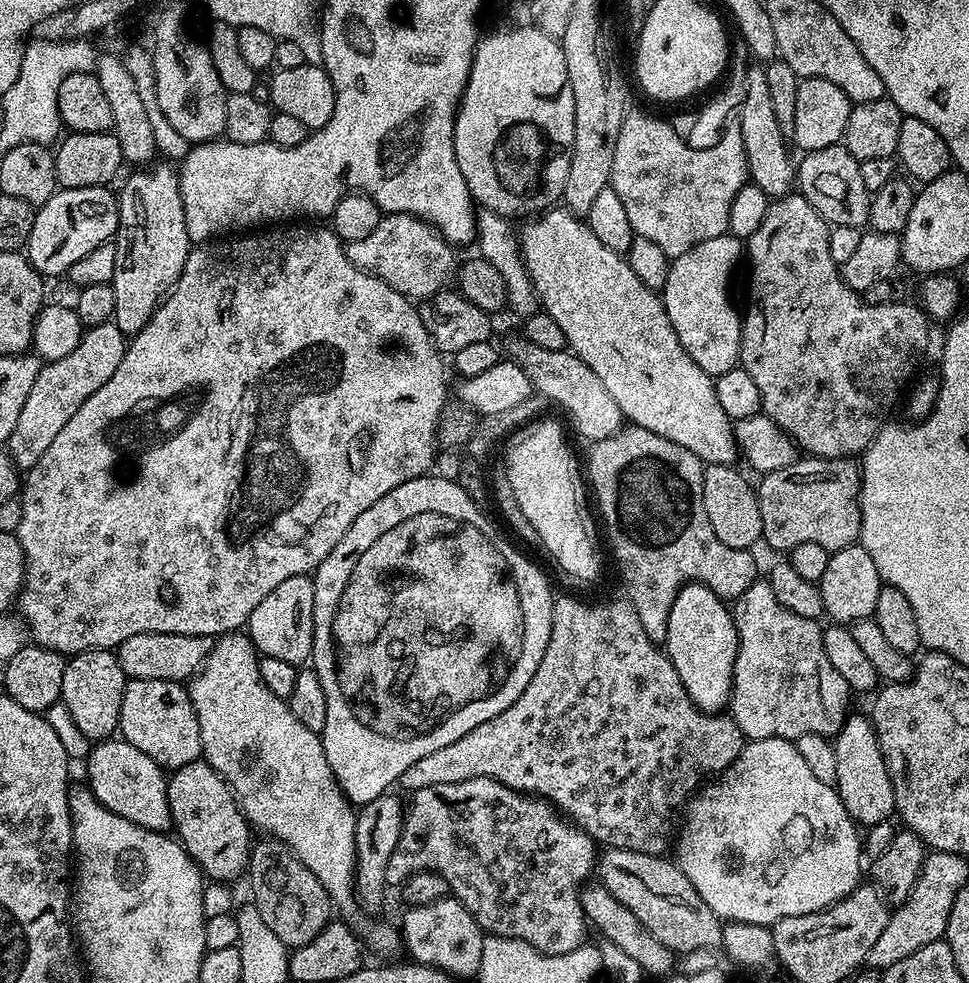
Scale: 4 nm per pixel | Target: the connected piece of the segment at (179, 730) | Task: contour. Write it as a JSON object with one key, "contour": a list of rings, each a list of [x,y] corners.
{"contour":[[[128,680],[122,694],[122,710],[120,711],[119,735],[130,746],[138,746],[142,754],[154,758],[159,768],[175,770],[190,762],[201,759],[202,738],[198,718],[194,714],[194,706],[188,697],[188,689],[183,683],[174,680]]]}

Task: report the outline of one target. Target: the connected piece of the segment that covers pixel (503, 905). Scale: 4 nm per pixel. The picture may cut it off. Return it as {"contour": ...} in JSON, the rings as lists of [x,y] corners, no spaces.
{"contour":[[[470,778],[466,782],[454,782],[454,783],[443,783],[437,786],[426,786],[422,790],[411,793],[410,800],[412,800],[412,805],[409,803],[406,808],[406,815],[404,818],[403,830],[400,832],[400,837],[398,838],[398,846],[394,850],[394,854],[390,854],[390,866],[386,870],[386,878],[388,879],[389,885],[401,886],[411,878],[416,872],[436,872],[448,883],[448,890],[451,895],[455,896],[457,900],[462,902],[462,906],[466,906],[466,910],[470,910],[470,914],[478,922],[478,926],[484,929],[485,933],[489,936],[505,936],[506,938],[514,938],[515,940],[521,940],[522,942],[529,943],[530,946],[534,946],[539,952],[545,952],[553,956],[554,954],[568,954],[570,950],[578,950],[579,948],[585,947],[586,940],[584,940],[584,935],[590,932],[590,925],[588,920],[584,916],[584,910],[582,908],[582,902],[580,901],[580,890],[584,887],[586,881],[589,879],[588,876],[597,871],[598,868],[598,849],[597,841],[593,840],[592,837],[585,834],[583,828],[577,828],[571,820],[565,818],[557,809],[553,808],[547,800],[541,800],[539,796],[534,796],[531,794],[525,794],[522,792],[516,792],[513,788],[507,788],[502,782],[497,780],[491,780],[490,778]]]}

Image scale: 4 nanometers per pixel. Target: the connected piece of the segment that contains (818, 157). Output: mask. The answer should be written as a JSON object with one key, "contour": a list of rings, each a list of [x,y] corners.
{"contour":[[[843,143],[826,146],[826,150],[803,153],[798,160],[795,183],[799,195],[805,196],[810,206],[814,206],[814,210],[818,210],[829,225],[854,226],[858,229],[867,225],[872,196],[866,182],[862,182],[860,161],[844,149]]]}

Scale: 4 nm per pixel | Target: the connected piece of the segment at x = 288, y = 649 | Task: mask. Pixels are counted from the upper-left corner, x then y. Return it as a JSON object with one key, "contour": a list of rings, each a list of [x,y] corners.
{"contour":[[[312,576],[286,578],[277,588],[270,590],[250,614],[246,635],[260,656],[282,658],[282,662],[300,666],[311,657],[314,642],[314,586]]]}

